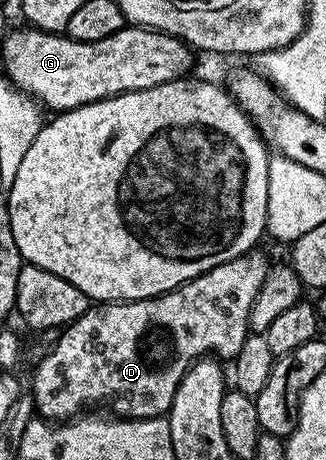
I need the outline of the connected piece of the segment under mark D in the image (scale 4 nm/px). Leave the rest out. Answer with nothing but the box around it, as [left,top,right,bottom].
[30,249,270,424]

